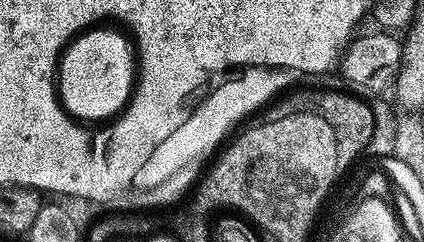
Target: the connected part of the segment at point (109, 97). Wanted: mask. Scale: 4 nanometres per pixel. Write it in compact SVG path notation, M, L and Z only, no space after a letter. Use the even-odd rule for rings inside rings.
M96 17L92 22L95 33L83 37L67 55L65 65L63 65L63 95L71 111L79 115L93 115L99 117L103 115L104 131L113 131L123 117L127 117L127 111L134 105L136 97L139 97L141 81L137 76L138 69L141 67L141 55L136 47L127 24L119 19Z

